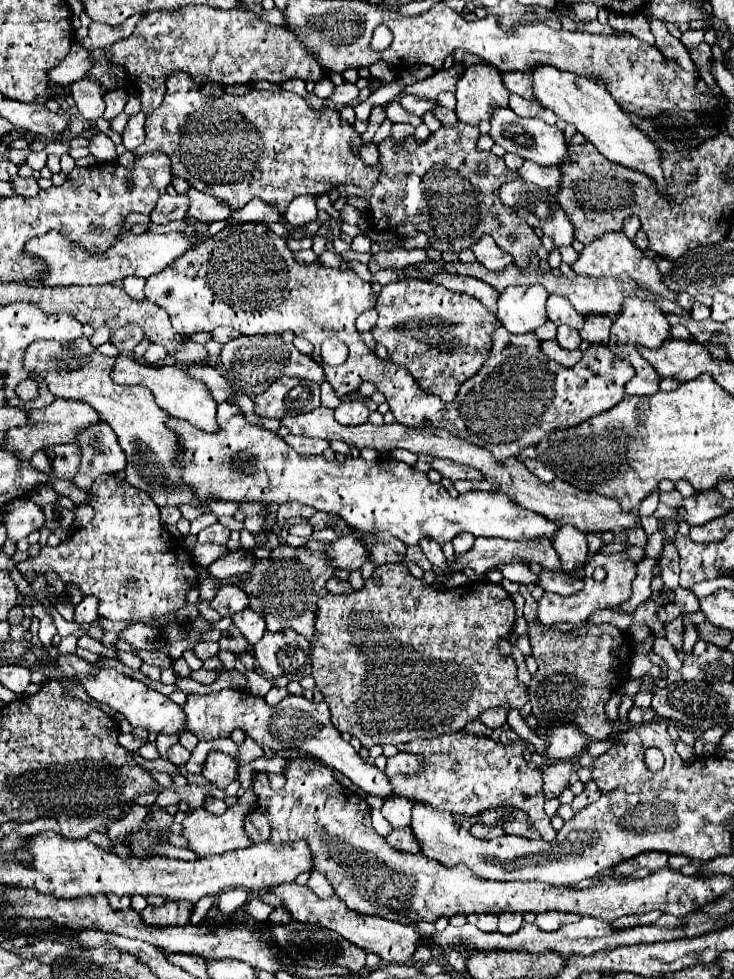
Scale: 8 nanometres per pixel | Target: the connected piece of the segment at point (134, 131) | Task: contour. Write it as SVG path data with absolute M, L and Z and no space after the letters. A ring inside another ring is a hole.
M137 113L129 119L125 131L123 131L123 145L127 151L135 151L145 141L145 115Z

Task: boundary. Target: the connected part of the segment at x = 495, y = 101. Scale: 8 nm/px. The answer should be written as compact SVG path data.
M471 65L465 69L457 85L455 115L459 121L479 125L491 119L493 109L507 107L509 93L499 81L499 71L493 65Z

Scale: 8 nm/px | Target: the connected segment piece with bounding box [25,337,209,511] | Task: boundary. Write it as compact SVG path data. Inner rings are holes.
M79 337L75 341L35 341L29 345L27 353L25 353L25 365L31 371L37 371L49 385L49 391L55 397L63 397L63 399L75 399L75 401L83 401L87 405L91 405L99 417L111 425L111 429L117 433L119 445L127 455L127 467L125 467L125 481L145 493L151 495L151 499L159 505L159 507L181 507L181 505L193 505L193 507L201 507L205 511L209 511L209 503L205 499L197 499L195 493L191 491L191 487L187 483L181 481L181 469L175 465L177 453L181 451L179 447L179 437L173 429L167 427L167 421L171 419L171 415L167 411L163 411L151 391L147 387L141 385L119 385L113 381L111 373L115 367L115 357L105 357L99 353L99 349L95 349L87 337Z

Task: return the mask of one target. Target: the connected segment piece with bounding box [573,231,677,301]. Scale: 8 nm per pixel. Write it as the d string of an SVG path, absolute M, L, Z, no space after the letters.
M619 231L619 233L607 233L601 239L595 239L593 243L589 243L581 251L579 261L573 263L573 271L577 275L587 275L587 277L595 277L595 279L597 277L617 277L617 275L627 273L631 279L639 281L639 285L647 285L649 289L655 289L655 293L659 293L661 297L677 301L677 295L671 293L671 289L667 289L667 285L663 283L663 275L659 273L657 263L651 257L643 255L641 249L637 249L635 243L623 231Z

